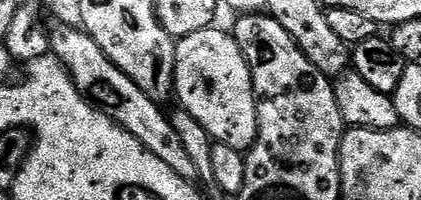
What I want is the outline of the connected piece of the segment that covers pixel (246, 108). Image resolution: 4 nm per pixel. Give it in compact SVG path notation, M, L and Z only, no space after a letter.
M220 26L186 34L176 41L176 90L179 107L206 130L218 144L247 153L258 134L256 117L256 91L252 85L250 66L231 31L223 32Z

